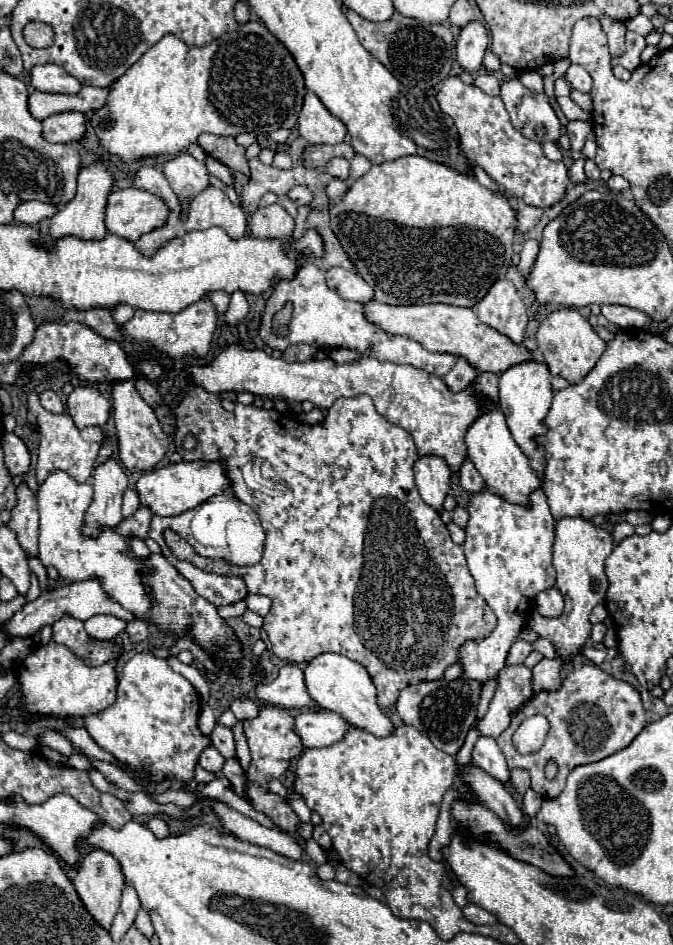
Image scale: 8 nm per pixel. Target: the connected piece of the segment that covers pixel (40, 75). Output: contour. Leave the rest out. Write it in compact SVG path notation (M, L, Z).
M39 64L31 68L31 84L35 90L53 92L53 94L77 94L81 90L81 82L71 78L57 64Z

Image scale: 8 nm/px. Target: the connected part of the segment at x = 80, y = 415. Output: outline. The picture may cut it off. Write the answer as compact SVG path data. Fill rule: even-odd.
M77 386L67 396L67 410L79 430L87 426L105 426L109 418L109 402L93 386Z

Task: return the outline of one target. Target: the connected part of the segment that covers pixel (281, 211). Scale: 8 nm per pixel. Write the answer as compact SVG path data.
M281 204L257 208L251 218L251 234L255 238L277 238L287 240L293 234L293 218Z

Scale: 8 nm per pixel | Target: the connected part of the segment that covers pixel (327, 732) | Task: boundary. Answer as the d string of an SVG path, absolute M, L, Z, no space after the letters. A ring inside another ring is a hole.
M303 712L295 718L295 730L305 748L325 748L343 740L351 724L337 712Z

